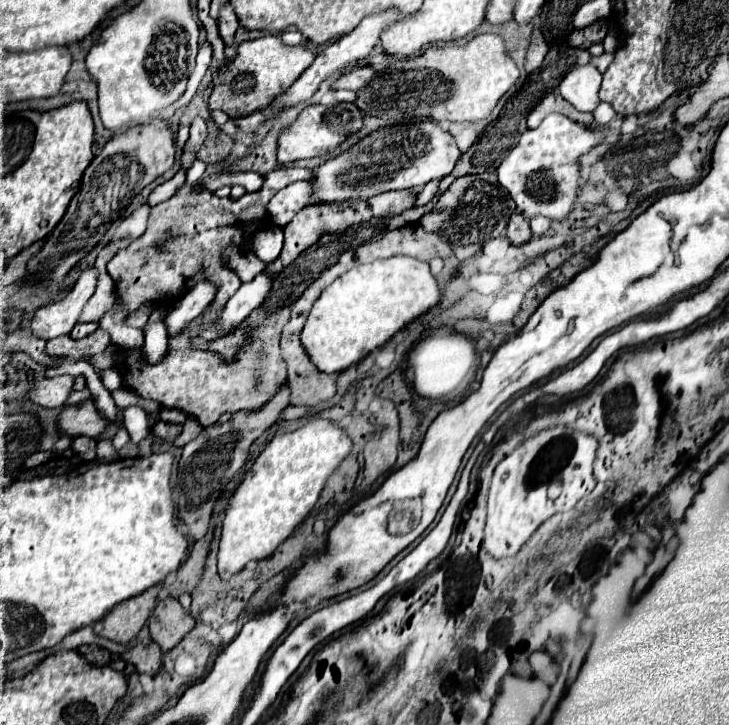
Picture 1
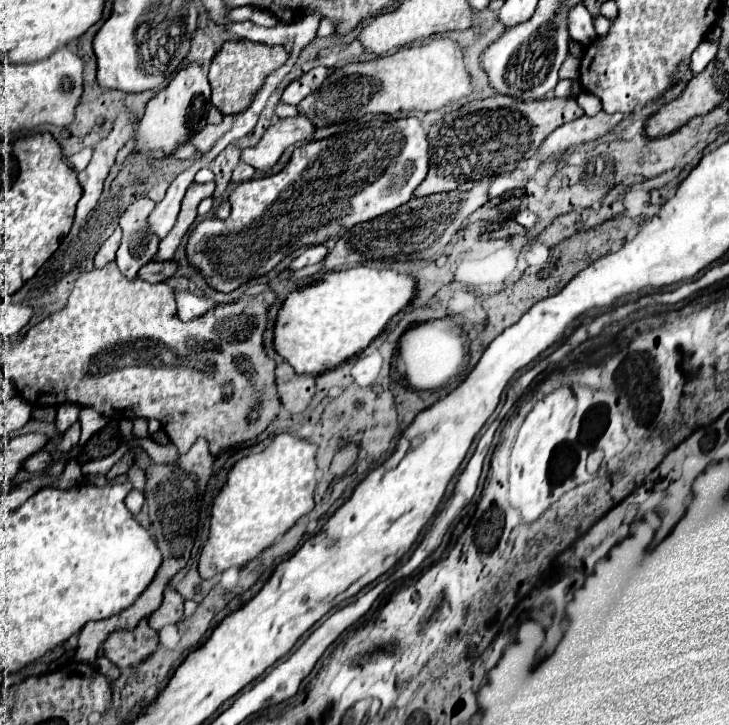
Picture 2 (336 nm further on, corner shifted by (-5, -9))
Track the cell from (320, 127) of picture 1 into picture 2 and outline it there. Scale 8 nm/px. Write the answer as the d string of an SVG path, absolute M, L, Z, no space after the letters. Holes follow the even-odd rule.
M304 117L278 119L274 125L266 129L262 139L254 147L246 147L242 151L242 161L252 165L254 169L268 171L274 167L284 153L286 147L310 139L314 133L314 125Z

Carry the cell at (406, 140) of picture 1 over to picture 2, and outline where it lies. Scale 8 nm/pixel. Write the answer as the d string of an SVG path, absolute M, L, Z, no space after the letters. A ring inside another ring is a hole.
M416 117L390 121L376 119L364 125L356 125L354 129L336 133L332 137L306 143L294 149L290 161L284 165L282 171L240 183L230 193L232 213L226 221L218 217L206 217L194 225L186 245L188 263L204 275L206 283L212 289L220 293L230 293L250 279L266 275L286 255L300 249L302 245L310 247L326 243L328 239L336 239L342 227L350 229L358 223L376 219L388 211L398 209L412 197L414 189L424 181L426 173L428 139L420 119Z

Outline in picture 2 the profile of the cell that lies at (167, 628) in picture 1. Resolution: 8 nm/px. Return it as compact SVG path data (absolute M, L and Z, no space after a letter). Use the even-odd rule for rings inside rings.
M166 587L164 591L164 601L162 605L148 617L148 623L150 627L154 627L156 631L166 625L166 623L178 623L182 619L182 609L184 609L184 599L182 595L172 589L172 587Z

